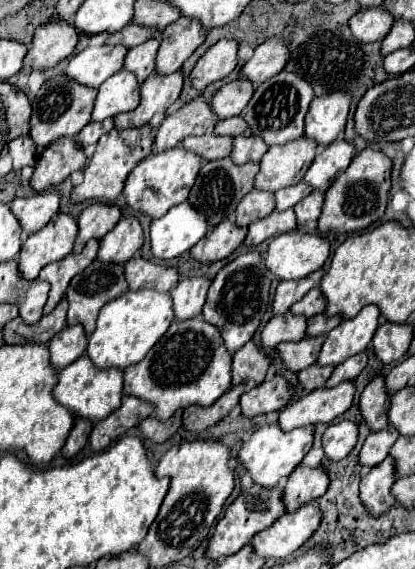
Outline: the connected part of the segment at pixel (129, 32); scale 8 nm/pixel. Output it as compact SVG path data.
M128 24L120 32L112 34L110 40L108 40L108 44L124 44L124 46L132 48L132 46L144 44L146 40L156 38L156 36L160 36L158 28L146 28L146 26L140 26L140 24Z

